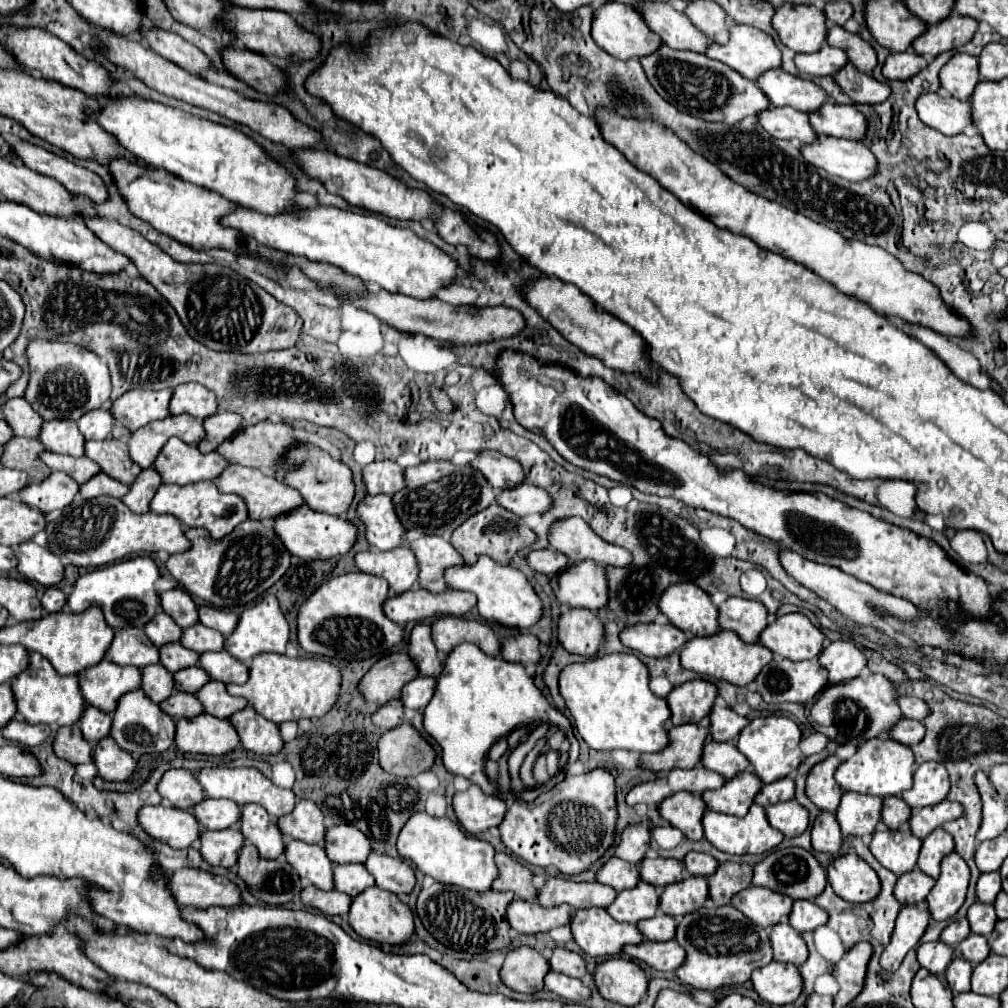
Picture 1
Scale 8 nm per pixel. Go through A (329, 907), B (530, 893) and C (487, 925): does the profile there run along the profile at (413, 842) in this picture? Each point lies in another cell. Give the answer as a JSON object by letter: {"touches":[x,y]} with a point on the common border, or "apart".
{"A":"apart","B":{"touches":[497,869]},"C":{"touches":[463,887]}}

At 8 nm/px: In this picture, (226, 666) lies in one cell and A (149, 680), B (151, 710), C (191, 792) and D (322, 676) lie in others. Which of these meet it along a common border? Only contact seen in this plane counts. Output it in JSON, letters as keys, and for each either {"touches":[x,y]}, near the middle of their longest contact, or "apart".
{"A":"apart","B":"apart","C":"apart","D":{"touches":[242,683]}}

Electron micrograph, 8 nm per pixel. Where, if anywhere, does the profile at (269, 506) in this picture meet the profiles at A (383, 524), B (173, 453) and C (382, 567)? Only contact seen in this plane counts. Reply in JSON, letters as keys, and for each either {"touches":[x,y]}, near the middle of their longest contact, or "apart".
{"A":"apart","B":{"touches":[223,471]},"C":"apart"}

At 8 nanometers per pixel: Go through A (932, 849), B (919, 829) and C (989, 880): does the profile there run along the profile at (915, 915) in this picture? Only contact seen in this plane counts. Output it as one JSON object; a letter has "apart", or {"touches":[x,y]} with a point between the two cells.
{"A":"apart","B":"apart","C":"apart"}

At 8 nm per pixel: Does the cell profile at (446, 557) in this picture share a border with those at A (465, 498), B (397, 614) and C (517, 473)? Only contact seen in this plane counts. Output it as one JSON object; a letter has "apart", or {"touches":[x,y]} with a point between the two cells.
{"A":{"touches":[439,535]},"B":{"touches":[431,591]},"C":"apart"}

